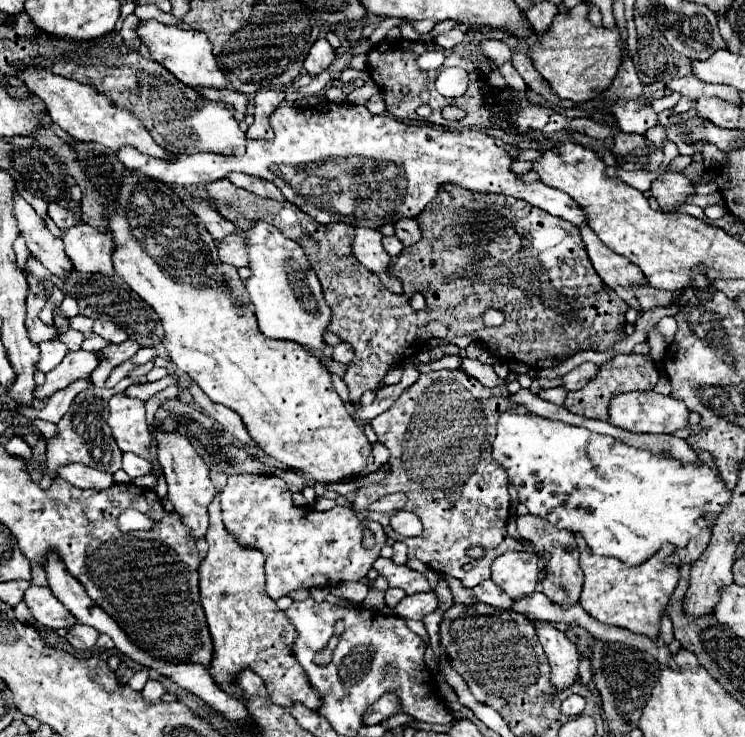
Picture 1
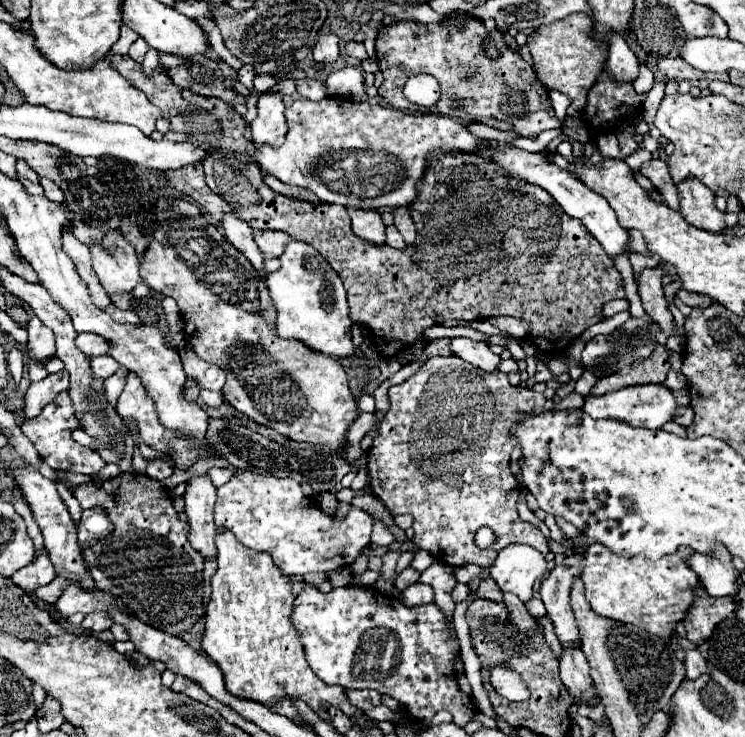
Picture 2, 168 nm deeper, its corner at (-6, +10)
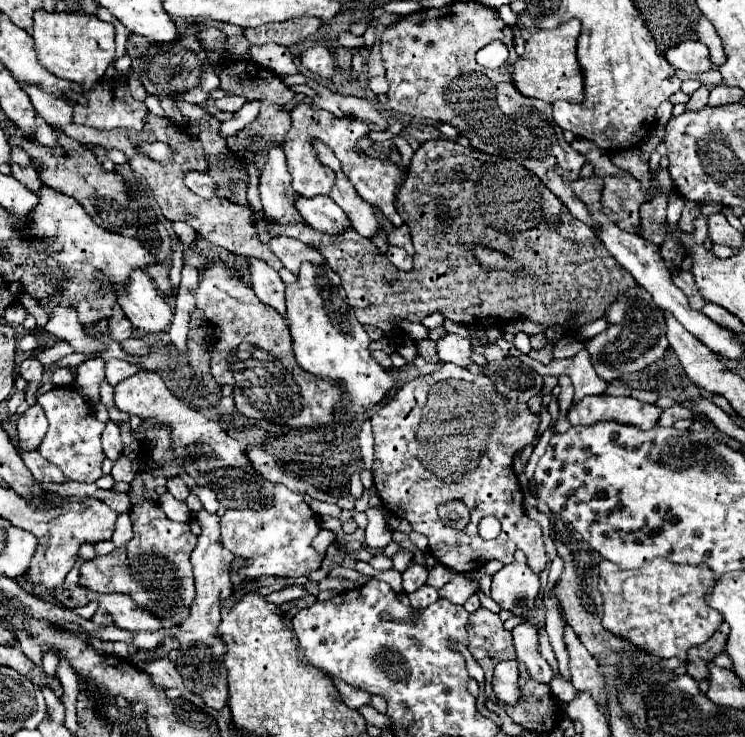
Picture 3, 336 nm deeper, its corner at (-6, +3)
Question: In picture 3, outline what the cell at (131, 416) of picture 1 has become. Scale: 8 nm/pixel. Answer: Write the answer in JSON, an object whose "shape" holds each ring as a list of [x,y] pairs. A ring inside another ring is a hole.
{"shape":[[[138,371],[136,375],[120,381],[114,387],[114,401],[124,413],[138,415],[140,419],[152,417],[170,425],[174,451],[184,459],[186,473],[196,481],[196,485],[212,489],[224,509],[250,507],[256,511],[258,507],[266,507],[266,503],[270,503],[274,483],[254,471],[250,459],[246,459],[246,445],[232,439],[216,421],[182,403],[166,387],[162,377],[154,375],[154,371]]]}

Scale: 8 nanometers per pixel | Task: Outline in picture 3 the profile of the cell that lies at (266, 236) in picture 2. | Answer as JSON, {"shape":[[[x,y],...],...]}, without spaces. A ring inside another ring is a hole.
{"shape":[[[274,237],[270,241],[270,247],[278,255],[278,259],[284,263],[284,267],[288,271],[292,271],[294,275],[298,275],[300,265],[304,261],[308,261],[312,265],[324,265],[326,263],[324,257],[314,247],[310,247],[298,239],[292,239],[292,237]]]}

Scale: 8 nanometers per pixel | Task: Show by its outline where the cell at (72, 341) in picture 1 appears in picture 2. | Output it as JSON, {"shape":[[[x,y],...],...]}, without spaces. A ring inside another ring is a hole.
{"shape":[[[78,334],[76,338],[76,346],[88,356],[106,356],[110,350],[110,342],[102,340],[102,336],[98,334]]]}

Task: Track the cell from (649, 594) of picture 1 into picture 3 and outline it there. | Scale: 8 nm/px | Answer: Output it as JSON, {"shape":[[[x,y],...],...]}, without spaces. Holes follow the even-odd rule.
{"shape":[[[652,559],[646,567],[622,571],[610,561],[600,563],[600,591],[604,595],[602,625],[606,631],[636,643],[662,659],[688,659],[688,649],[714,635],[724,623],[722,615],[706,603],[706,591],[714,585],[706,565],[674,565],[668,559]]]}

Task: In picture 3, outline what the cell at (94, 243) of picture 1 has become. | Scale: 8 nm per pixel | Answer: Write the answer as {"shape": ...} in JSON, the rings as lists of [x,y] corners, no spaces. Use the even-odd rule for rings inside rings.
{"shape":[[[136,269],[132,273],[126,287],[118,287],[118,303],[124,309],[126,317],[132,321],[132,325],[144,333],[162,333],[170,327],[172,307],[166,303],[164,297],[158,295],[156,285],[152,283],[152,279],[142,269]]]}

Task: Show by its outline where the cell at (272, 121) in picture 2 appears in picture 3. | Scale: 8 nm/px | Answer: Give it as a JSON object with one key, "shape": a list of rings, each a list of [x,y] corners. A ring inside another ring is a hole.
{"shape":[[[272,145],[268,151],[268,163],[260,175],[260,197],[264,205],[264,215],[270,223],[298,223],[302,215],[294,207],[298,193],[292,191],[292,179],[286,169],[284,151],[278,145]]]}

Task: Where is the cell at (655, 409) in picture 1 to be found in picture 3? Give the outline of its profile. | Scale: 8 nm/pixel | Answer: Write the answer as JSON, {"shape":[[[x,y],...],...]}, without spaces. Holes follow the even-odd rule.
{"shape":[[[584,397],[570,407],[566,419],[570,425],[594,425],[598,421],[618,421],[624,425],[634,425],[638,429],[650,429],[658,423],[662,409],[656,405],[640,403],[634,397]]]}

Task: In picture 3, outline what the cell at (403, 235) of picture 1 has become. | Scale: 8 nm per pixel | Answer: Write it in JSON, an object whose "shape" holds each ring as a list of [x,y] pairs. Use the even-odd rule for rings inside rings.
{"shape":[[[406,225],[396,227],[390,235],[388,235],[388,245],[394,247],[402,247],[408,255],[414,255],[414,247],[412,247],[412,239],[410,239],[410,231]]]}

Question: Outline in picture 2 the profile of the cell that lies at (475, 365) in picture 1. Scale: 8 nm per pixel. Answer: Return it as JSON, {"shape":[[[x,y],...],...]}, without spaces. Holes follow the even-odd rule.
{"shape":[[[452,338],[450,350],[456,356],[460,356],[462,360],[474,364],[476,368],[480,368],[484,372],[498,370],[500,356],[492,354],[486,342],[474,342],[474,340],[468,340],[468,338]]]}

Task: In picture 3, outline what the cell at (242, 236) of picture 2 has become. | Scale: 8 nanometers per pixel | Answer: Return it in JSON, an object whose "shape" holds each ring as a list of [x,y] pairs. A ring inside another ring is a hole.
{"shape":[[[250,259],[250,275],[252,275],[252,285],[254,285],[256,297],[264,305],[274,307],[286,319],[286,305],[284,305],[286,285],[280,279],[280,275],[260,259]]]}

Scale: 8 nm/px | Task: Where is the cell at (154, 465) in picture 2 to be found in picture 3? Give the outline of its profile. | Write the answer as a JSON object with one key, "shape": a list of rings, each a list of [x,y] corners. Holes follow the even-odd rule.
{"shape":[[[180,477],[168,479],[168,491],[170,491],[178,501],[184,501],[184,499],[190,495],[190,487],[188,487]]]}

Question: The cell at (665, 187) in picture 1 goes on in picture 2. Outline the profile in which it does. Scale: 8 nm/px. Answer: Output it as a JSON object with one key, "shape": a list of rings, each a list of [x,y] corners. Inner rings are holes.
{"shape":[[[686,178],[682,182],[676,182],[676,190],[680,196],[678,212],[686,222],[710,232],[720,232],[722,228],[726,228],[724,216],[716,208],[714,192],[706,188],[698,178]]]}

